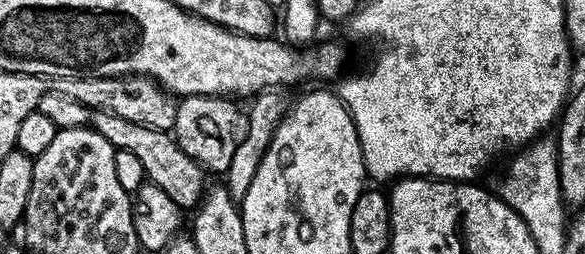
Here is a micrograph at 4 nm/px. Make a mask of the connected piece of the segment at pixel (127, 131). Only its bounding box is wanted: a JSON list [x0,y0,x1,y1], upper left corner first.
[92,112,208,210]

